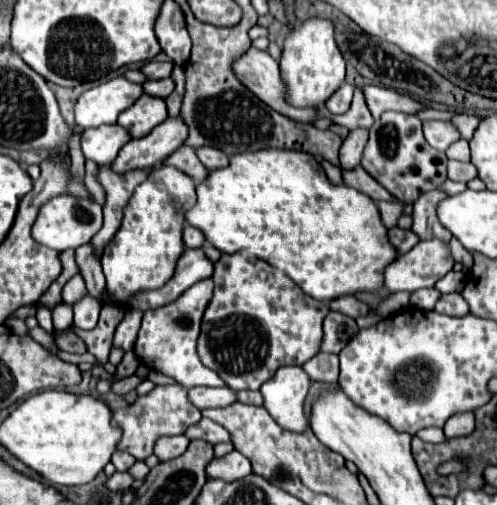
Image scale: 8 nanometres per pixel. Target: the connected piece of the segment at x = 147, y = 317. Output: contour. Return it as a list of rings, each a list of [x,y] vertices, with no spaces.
[[[202,279],[198,285],[184,291],[178,301],[158,309],[148,309],[144,313],[142,327],[138,333],[138,345],[134,345],[134,351],[142,363],[162,371],[164,375],[176,379],[188,389],[190,387],[222,387],[222,379],[218,377],[218,373],[204,367],[196,353],[200,321],[202,321],[206,305],[212,299],[212,291],[214,291],[214,281]]]

